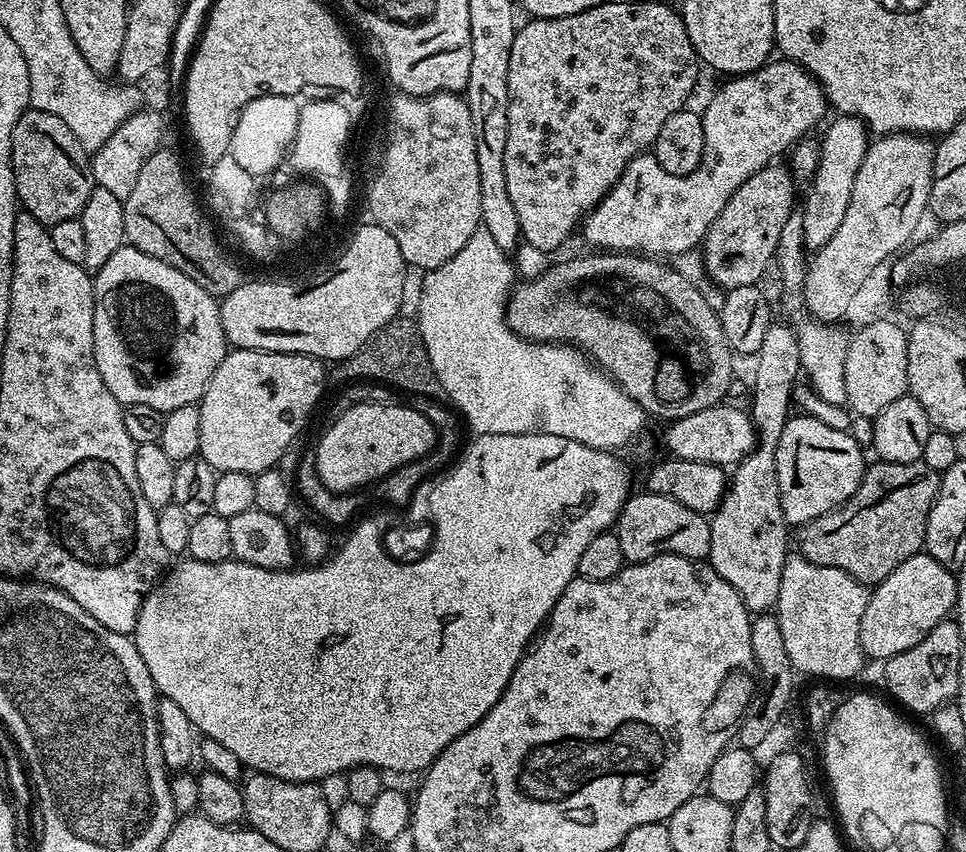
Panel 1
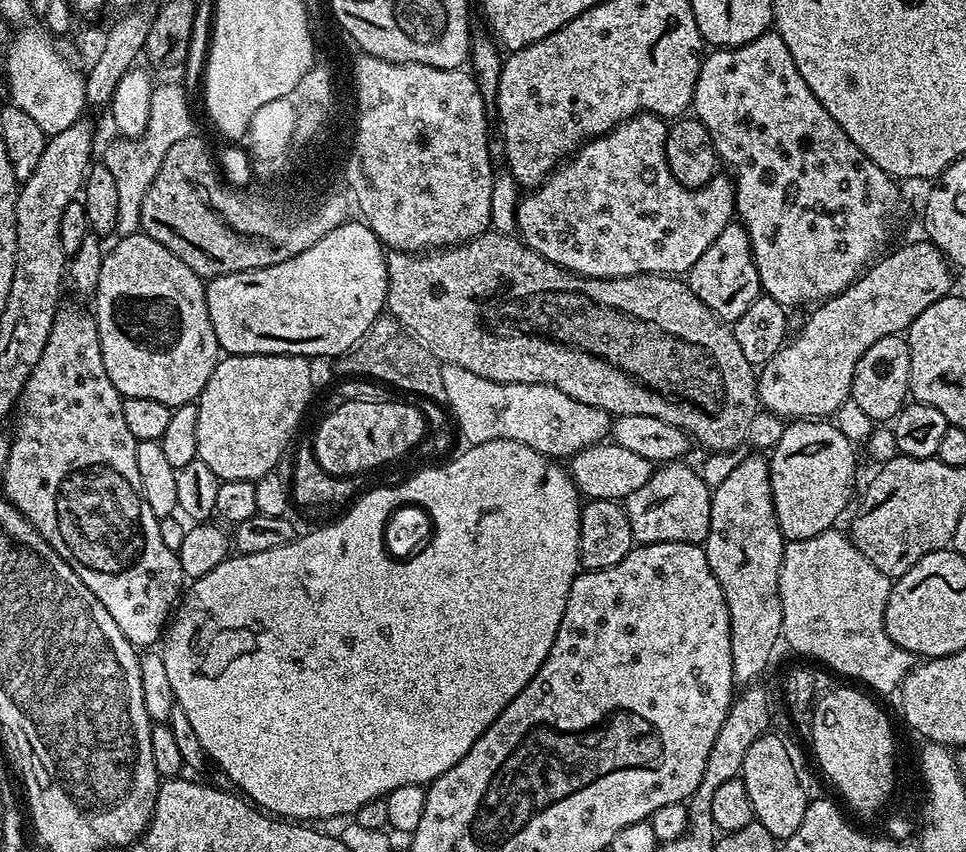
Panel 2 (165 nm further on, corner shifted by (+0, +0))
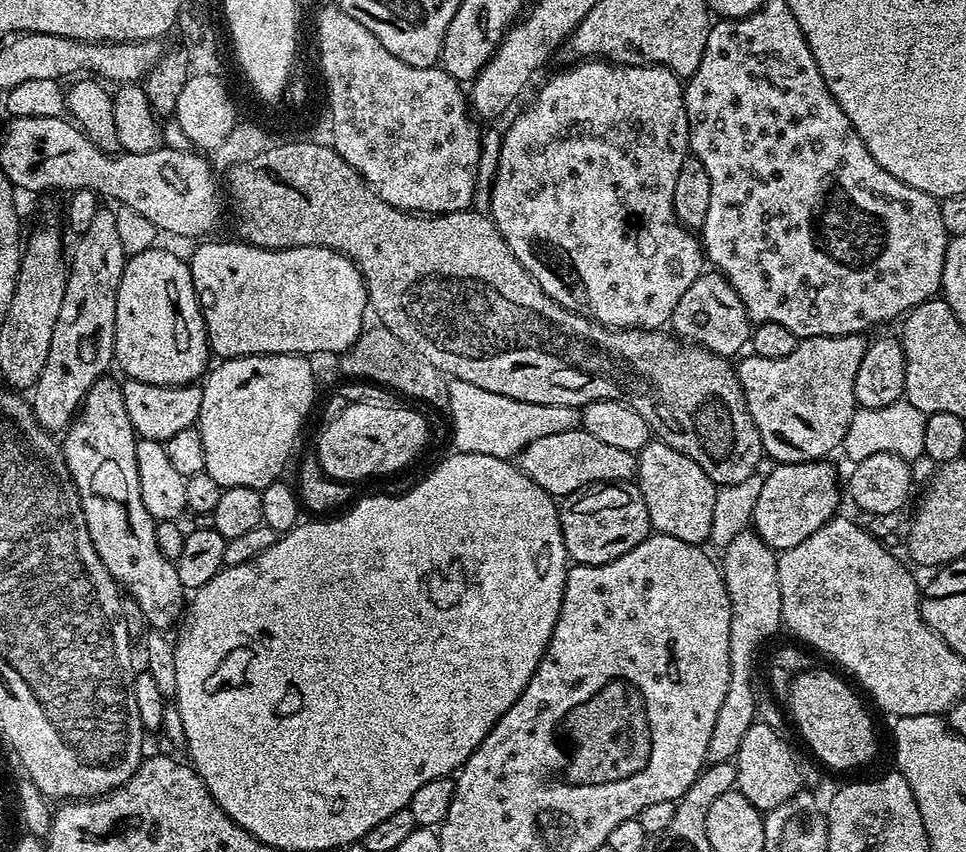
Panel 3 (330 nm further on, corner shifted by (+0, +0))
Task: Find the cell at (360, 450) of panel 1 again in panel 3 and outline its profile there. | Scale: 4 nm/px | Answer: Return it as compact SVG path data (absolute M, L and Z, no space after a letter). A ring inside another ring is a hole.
M348 404L321 430L314 455L328 476L357 482L367 476L402 471L423 450L427 440L428 424L423 414L412 408Z

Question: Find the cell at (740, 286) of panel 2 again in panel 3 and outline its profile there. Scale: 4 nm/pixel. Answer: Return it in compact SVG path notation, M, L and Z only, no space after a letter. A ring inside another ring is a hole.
M705 270L701 272L699 278L690 282L686 294L682 294L682 298L678 298L678 306L674 306L674 314L670 321L671 331L679 339L725 358L739 357L749 347L753 327L753 321L748 318L748 311L742 302L742 298L738 298L734 286L730 286L727 278L721 272L715 270Z

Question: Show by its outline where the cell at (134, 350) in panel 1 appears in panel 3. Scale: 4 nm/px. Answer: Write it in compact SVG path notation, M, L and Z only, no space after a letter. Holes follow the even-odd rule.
M153 246L141 253L131 253L125 259L114 314L114 360L118 368L120 364L121 370L125 372L123 375L129 380L150 382L154 386L195 384L210 368L208 331L200 312L200 300L196 296L189 261L160 247Z

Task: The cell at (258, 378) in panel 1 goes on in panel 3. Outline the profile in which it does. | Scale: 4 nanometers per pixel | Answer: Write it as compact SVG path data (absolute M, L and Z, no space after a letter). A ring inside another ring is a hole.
M239 356L233 360L221 359L220 364L211 369L202 380L202 410L198 427L202 434L202 450L206 450L206 466L204 471L218 482L221 488L233 488L234 486L246 486L247 488L265 488L270 486L275 480L281 479L285 475L284 467L288 464L288 459L292 456L292 447L296 444L296 439L300 436L300 431L304 428L304 419L308 416L308 411L312 408L312 403L316 400L316 376L312 373L313 361L307 356Z

